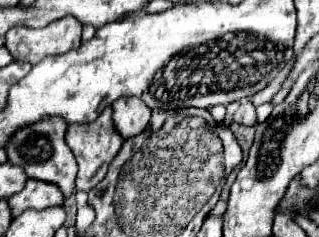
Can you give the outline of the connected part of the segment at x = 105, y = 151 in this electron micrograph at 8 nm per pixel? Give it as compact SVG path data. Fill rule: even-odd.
M107 106L101 112L101 116L91 124L69 124L67 134L65 134L65 142L71 148L71 152L75 154L77 164L79 164L79 172L77 172L77 180L75 180L77 190L89 192L91 188L95 188L95 184L99 184L103 180L111 160L115 158L115 154L119 152L119 148L123 144L123 138L115 130L113 120L111 120L111 108Z

